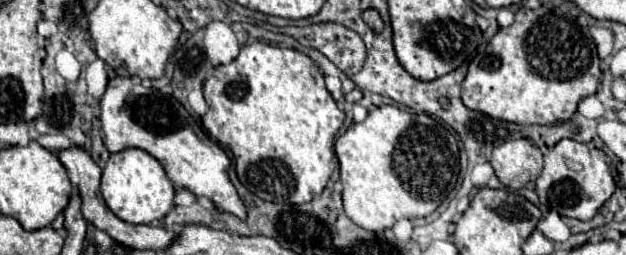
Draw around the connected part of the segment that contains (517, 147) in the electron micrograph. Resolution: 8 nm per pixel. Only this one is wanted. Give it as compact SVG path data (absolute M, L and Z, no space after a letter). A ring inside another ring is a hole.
M526 138L508 140L492 152L490 164L500 182L510 190L520 190L542 172L542 152Z

